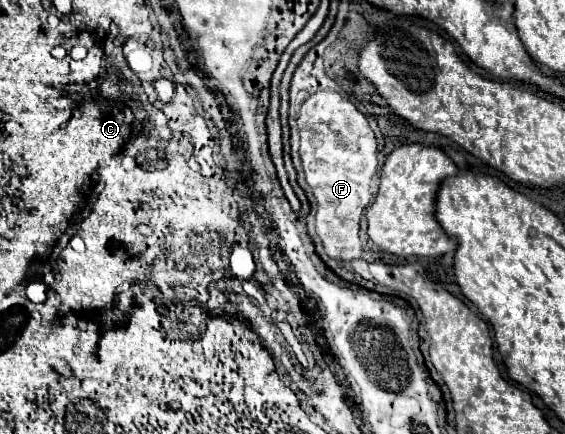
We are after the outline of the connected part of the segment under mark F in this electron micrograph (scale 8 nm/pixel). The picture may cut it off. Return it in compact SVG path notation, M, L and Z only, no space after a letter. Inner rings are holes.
M337 91L313 93L301 105L297 127L301 137L299 155L307 183L317 199L317 235L329 257L337 261L353 261L363 255L359 221L363 209L371 203L369 183L377 171L377 139L367 117Z

